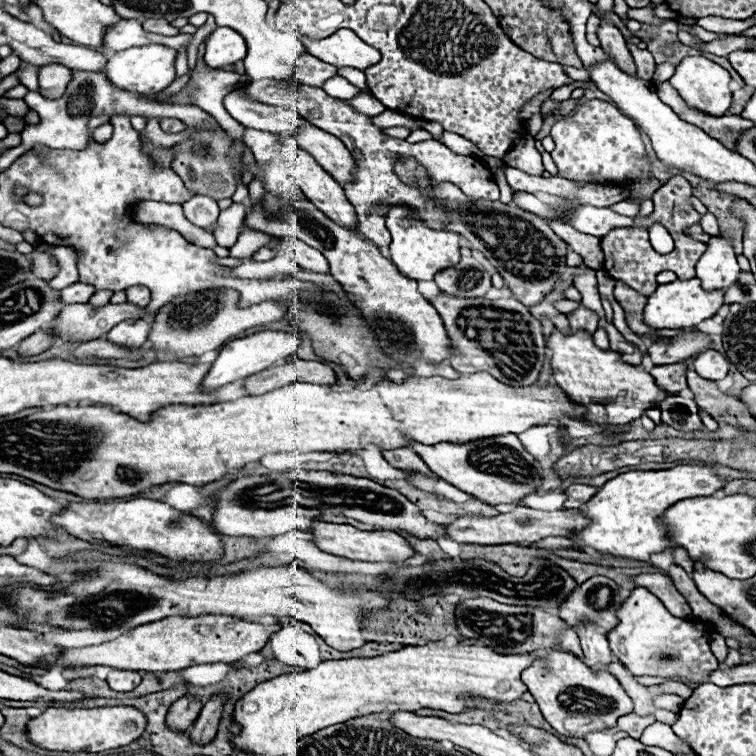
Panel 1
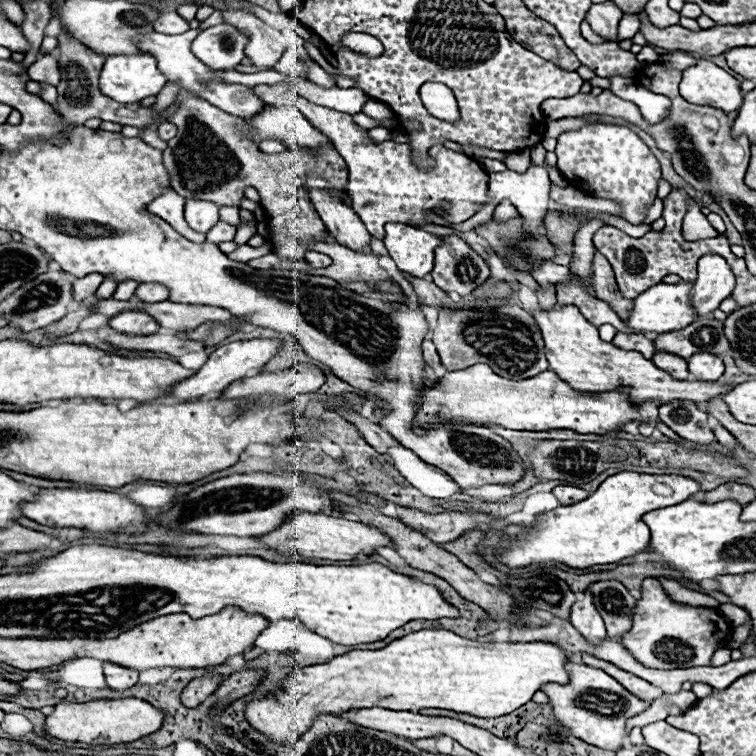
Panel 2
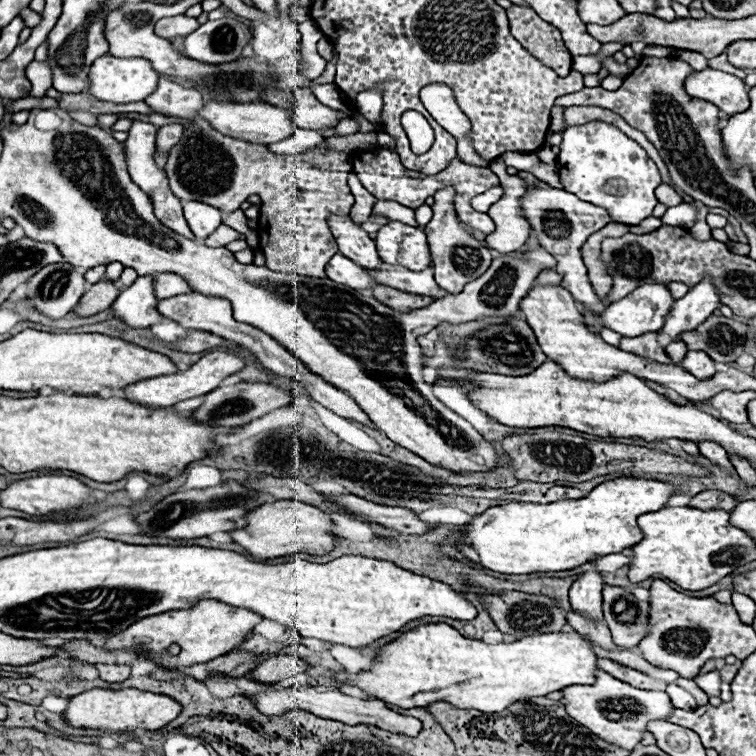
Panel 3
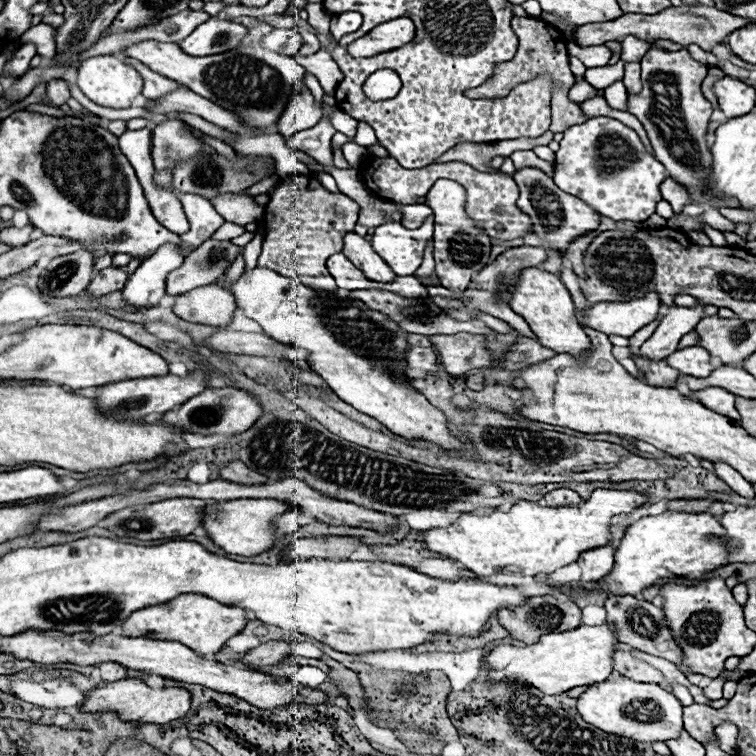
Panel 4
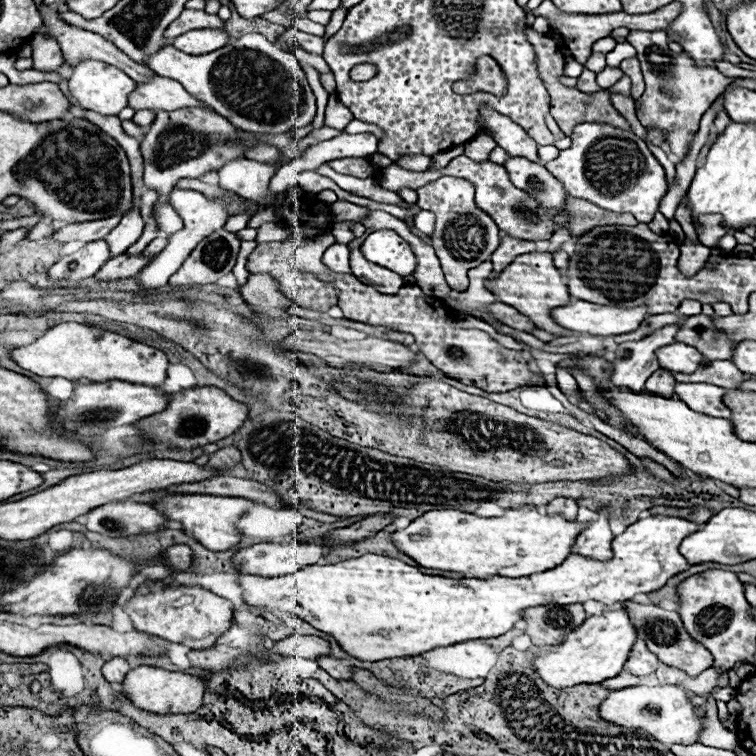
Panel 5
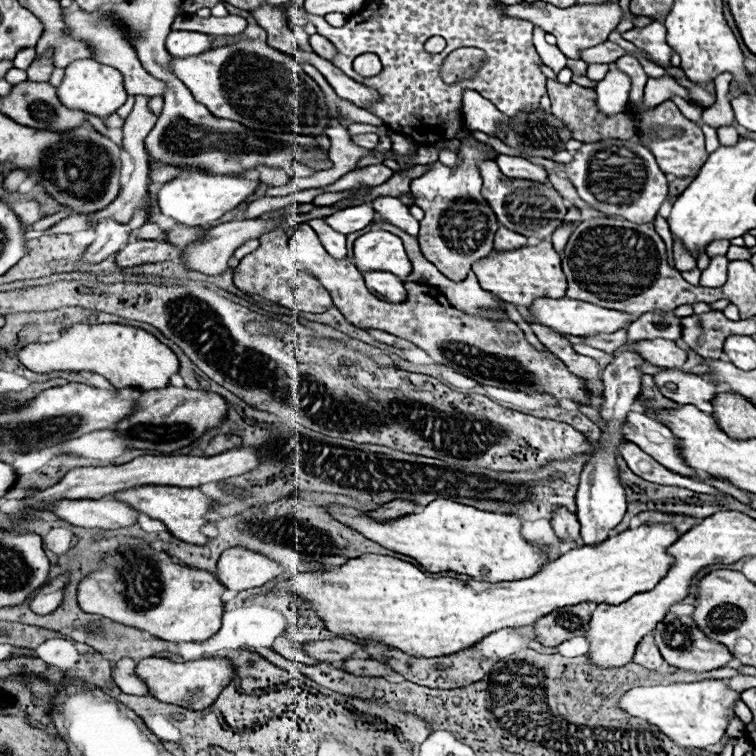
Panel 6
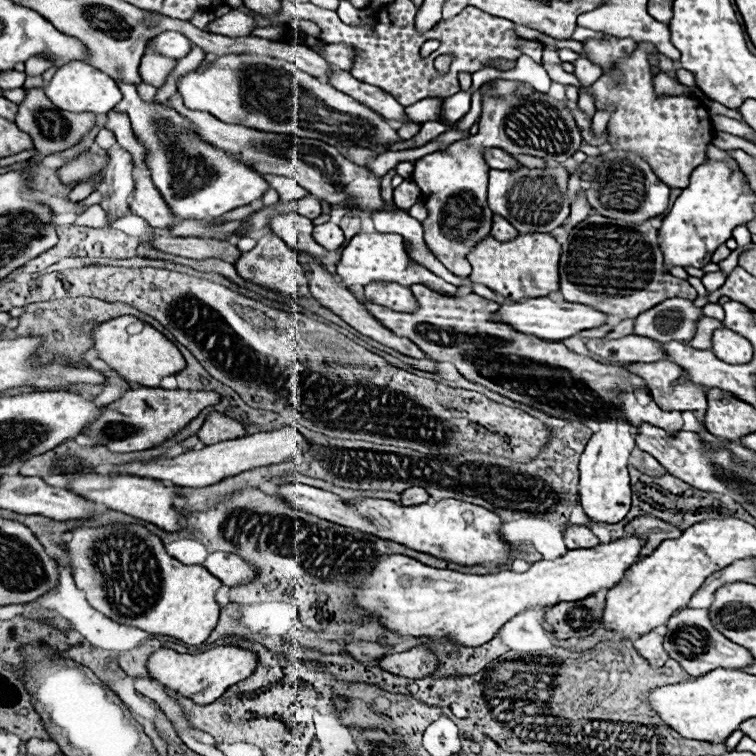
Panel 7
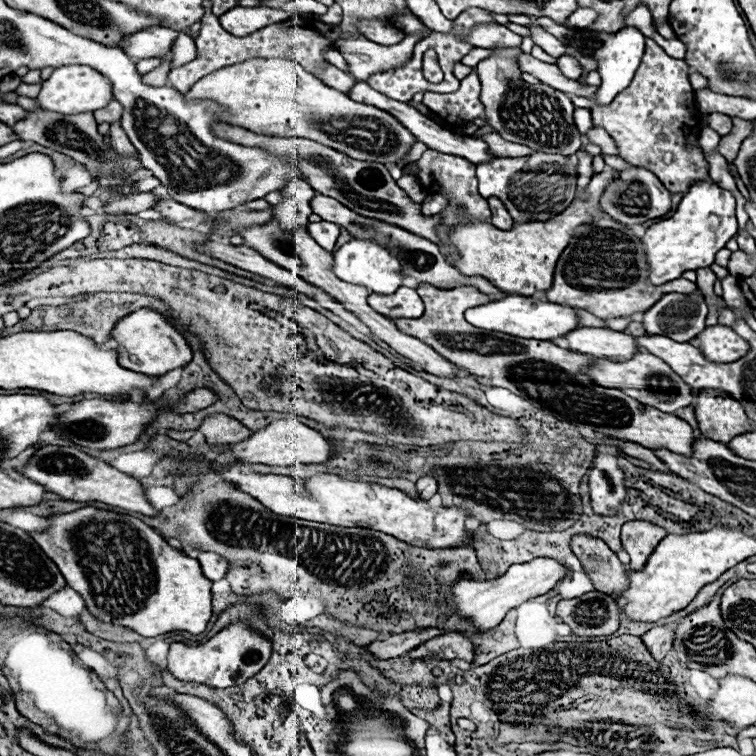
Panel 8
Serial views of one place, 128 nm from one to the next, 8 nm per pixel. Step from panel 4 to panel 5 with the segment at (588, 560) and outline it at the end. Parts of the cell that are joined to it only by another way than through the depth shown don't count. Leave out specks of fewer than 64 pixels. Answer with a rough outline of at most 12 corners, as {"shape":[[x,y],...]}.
{"shape":[[596,510],[598,518],[576,538],[580,554],[594,560],[612,558],[610,512]]}

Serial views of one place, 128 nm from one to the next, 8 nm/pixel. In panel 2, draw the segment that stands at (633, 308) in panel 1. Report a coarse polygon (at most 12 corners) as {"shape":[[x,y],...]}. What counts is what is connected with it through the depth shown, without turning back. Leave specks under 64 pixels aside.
{"shape":[[594,250],[592,286],[618,316],[632,300],[620,296],[610,264]]}

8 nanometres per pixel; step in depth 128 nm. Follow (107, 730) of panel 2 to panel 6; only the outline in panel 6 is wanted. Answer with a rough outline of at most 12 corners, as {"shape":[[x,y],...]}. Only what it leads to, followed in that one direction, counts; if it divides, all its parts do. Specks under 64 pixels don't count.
{"shape":[[144,658],[162,702],[204,710],[236,676],[228,658]]}

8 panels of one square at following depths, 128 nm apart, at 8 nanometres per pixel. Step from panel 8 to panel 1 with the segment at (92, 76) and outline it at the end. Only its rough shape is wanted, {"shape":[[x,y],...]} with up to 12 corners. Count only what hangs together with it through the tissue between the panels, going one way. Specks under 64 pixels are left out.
{"shape":[[160,44],[116,52],[110,84],[152,96],[174,82],[176,52]]}

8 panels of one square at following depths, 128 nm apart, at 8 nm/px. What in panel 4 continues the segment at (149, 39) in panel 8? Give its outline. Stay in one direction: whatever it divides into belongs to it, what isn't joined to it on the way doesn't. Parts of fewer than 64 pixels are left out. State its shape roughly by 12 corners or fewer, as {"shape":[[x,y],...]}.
{"shape":[[210,18],[180,48],[190,56],[212,56],[236,48],[242,24]]}

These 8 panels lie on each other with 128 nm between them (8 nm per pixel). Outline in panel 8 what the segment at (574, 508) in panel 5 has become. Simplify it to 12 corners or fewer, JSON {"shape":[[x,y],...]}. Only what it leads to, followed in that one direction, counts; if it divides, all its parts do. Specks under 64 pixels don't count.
{"shape":[[578,534],[572,550],[596,590],[620,596],[628,570],[602,540]]}

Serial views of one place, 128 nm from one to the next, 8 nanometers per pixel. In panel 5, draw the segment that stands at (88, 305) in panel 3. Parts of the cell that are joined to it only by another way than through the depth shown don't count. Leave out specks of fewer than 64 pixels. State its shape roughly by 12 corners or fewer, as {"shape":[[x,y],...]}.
{"shape":[[114,256],[98,280],[136,276],[156,256]]}

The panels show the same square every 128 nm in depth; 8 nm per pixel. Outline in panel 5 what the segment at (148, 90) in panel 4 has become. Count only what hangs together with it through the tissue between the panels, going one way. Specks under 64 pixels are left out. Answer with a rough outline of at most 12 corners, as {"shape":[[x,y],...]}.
{"shape":[[42,2],[46,36],[60,44],[64,62],[102,60],[132,80],[152,70],[136,64],[100,34],[60,20],[54,6]]}

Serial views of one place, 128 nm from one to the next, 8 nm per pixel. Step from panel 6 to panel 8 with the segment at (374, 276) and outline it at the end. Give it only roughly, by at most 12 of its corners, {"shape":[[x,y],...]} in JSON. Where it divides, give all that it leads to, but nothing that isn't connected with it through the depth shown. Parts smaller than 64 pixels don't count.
{"shape":[[414,288],[370,294],[368,304],[388,318],[416,318],[424,302]]}

